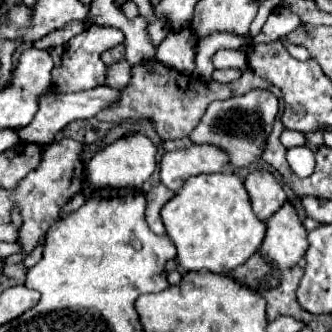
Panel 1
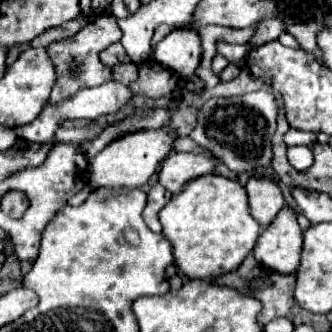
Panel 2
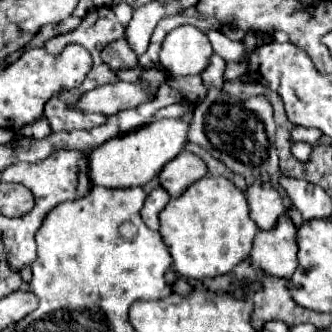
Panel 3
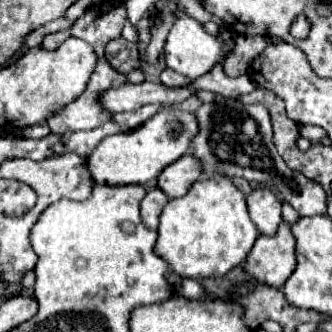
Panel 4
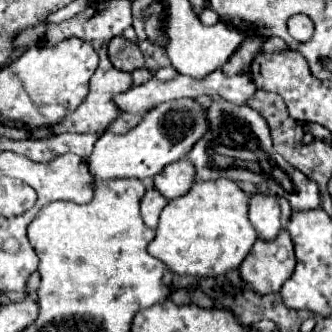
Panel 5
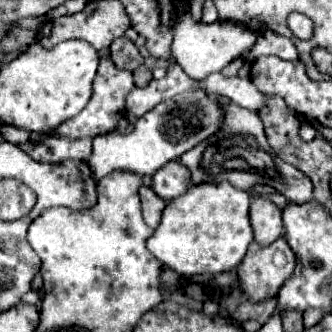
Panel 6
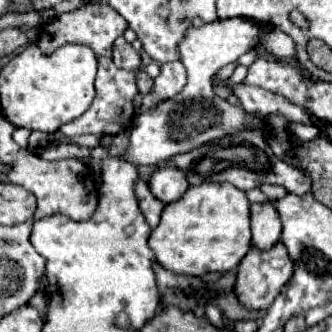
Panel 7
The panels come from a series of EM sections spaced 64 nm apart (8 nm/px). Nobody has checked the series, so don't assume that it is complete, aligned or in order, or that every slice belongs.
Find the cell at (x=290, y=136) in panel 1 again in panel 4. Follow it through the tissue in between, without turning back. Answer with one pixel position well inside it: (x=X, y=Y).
(x=314, y=134)

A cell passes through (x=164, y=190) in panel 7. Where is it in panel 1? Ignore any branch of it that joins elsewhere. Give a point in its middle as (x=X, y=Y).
(x=177, y=168)

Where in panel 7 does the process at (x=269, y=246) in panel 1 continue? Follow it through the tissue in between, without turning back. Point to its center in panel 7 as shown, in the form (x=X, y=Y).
(x=259, y=278)

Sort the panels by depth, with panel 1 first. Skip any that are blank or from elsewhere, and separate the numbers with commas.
1, 2, 3, 4, 5, 6, 7

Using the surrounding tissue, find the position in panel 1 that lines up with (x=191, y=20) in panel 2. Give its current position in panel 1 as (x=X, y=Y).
(x=191, y=20)

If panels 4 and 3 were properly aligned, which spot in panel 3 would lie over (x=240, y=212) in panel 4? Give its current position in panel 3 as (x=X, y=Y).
(x=240, y=212)

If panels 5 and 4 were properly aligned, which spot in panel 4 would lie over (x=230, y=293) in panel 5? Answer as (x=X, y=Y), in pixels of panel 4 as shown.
(x=230, y=293)

